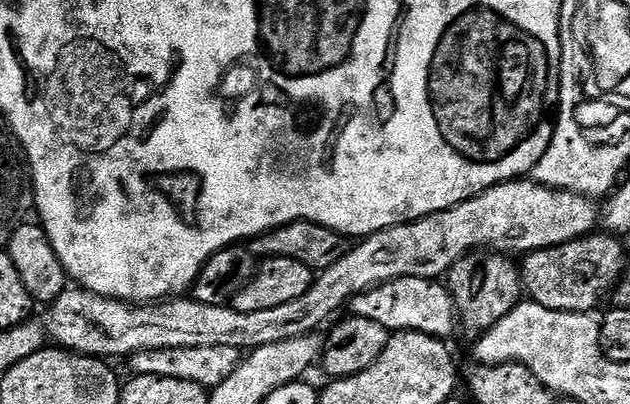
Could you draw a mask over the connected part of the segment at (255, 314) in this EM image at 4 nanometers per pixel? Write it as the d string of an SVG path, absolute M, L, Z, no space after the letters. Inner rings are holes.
M516 179L514 181L503 181L500 185L494 185L492 189L486 189L483 193L476 193L475 196L470 197L467 201L462 201L459 205L454 205L451 209L446 209L440 213L434 213L428 217L422 217L416 221L407 221L403 225L394 225L385 231L377 231L371 233L368 237L362 238L358 243L352 244L348 248L347 253L341 259L337 259L337 263L333 263L333 267L322 270L316 276L315 282L309 287L309 291L305 291L305 295L299 296L298 299L292 299L290 303L281 303L281 307L269 307L266 311L237 311L230 304L225 305L206 305L205 303L197 303L194 299L167 299L162 303L128 303L125 301L114 301L112 297L102 297L96 293L91 293L89 290L82 287L68 287L64 289L62 295L51 302L45 314L45 333L48 338L51 337L56 346L61 349L66 349L68 353L82 353L84 357L97 357L100 359L112 359L111 357L127 357L130 353L143 353L146 349L164 349L170 351L173 348L201 348L201 347L216 347L226 346L235 347L242 351L250 351L253 349L260 349L261 347L269 347L269 343L281 343L288 341L294 337L306 337L314 334L318 325L323 325L327 320L330 322L336 316L335 312L339 308L346 306L352 297L368 293L373 287L384 285L387 281L393 279L401 279L402 277L425 277L428 279L439 279L447 274L453 267L453 263L457 263L460 259L467 256L472 251L498 251L508 255L526 255L532 253L534 249L548 249L554 245L564 245L570 241L575 241L578 237L588 236L600 224L601 209L592 198L582 197L579 193L566 193L563 189L549 189L546 185L540 185L531 179Z

